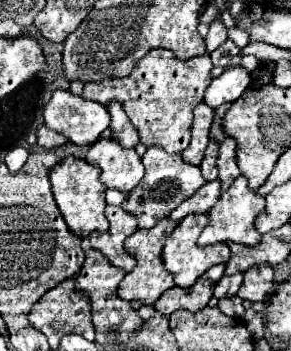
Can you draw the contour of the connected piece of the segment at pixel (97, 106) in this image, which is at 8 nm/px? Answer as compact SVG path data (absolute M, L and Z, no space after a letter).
M58 89L44 107L44 123L70 143L92 145L110 127L110 113L102 103Z

